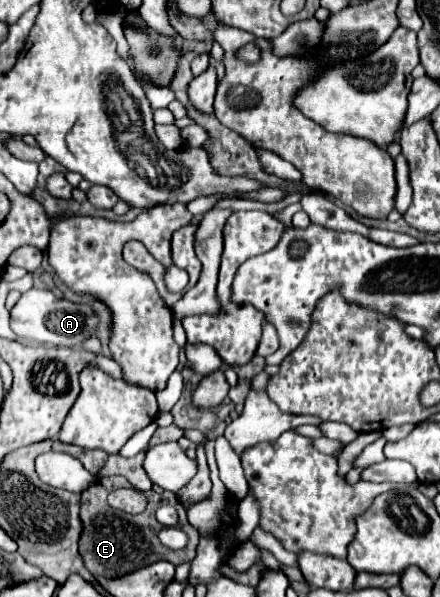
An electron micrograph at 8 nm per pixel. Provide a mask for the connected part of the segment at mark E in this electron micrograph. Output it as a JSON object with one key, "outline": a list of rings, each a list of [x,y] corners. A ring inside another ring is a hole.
{"outline":[[[108,476],[108,478],[98,478],[96,484],[92,484],[88,490],[82,492],[82,504],[80,504],[80,520],[82,520],[82,536],[80,536],[80,556],[84,558],[86,568],[94,574],[94,576],[124,576],[132,570],[144,568],[148,564],[160,562],[160,560],[168,560],[174,566],[182,564],[182,562],[190,562],[196,556],[196,546],[198,546],[198,532],[196,528],[190,526],[190,522],[186,520],[186,510],[182,508],[182,504],[178,502],[178,498],[172,492],[146,492],[148,496],[148,508],[142,514],[130,516],[130,514],[122,514],[114,508],[108,506],[106,496],[116,490],[116,488],[128,488],[128,480],[122,476]],[[160,502],[170,502],[176,510],[178,510],[178,528],[184,530],[188,534],[188,544],[182,550],[170,550],[166,546],[162,546],[162,542],[158,540],[158,532],[162,530],[162,524],[158,524],[154,512],[160,506]]]}

